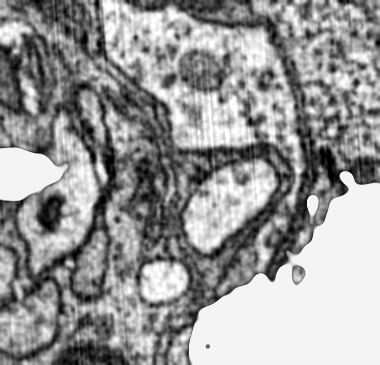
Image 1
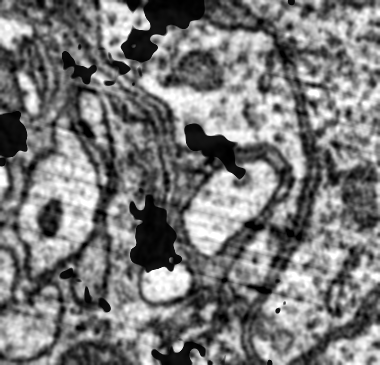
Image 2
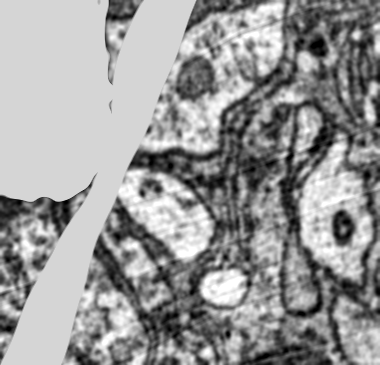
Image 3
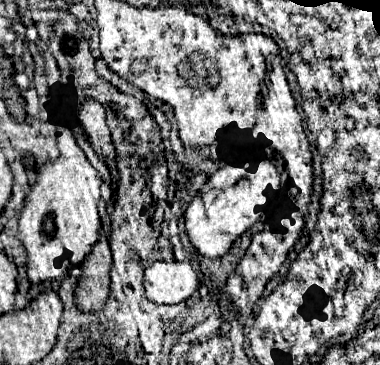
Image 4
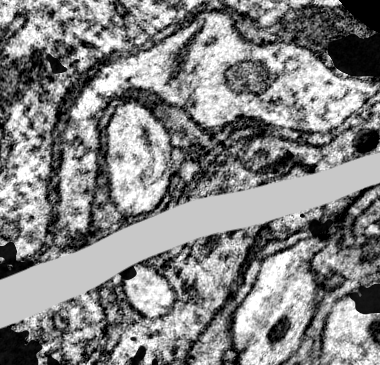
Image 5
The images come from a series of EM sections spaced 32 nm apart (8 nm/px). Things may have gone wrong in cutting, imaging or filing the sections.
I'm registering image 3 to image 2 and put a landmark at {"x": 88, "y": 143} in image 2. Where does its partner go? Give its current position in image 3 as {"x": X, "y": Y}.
{"x": 315, "y": 153}

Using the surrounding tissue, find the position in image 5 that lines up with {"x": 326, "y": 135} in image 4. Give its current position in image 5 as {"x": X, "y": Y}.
{"x": 106, "y": 42}

